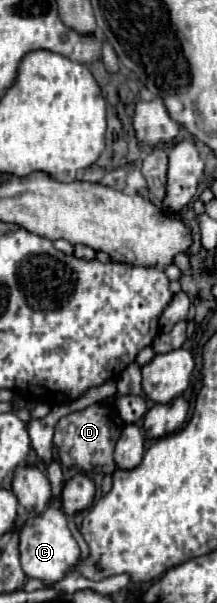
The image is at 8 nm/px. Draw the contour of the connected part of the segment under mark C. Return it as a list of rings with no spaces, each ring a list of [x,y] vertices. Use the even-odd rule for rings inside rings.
[[[58,504],[48,506],[42,514],[32,516],[26,526],[20,532],[20,556],[22,556],[22,568],[28,578],[42,580],[44,584],[60,582],[66,578],[70,570],[76,568],[80,560],[80,548],[68,530],[68,518],[60,512]]]

